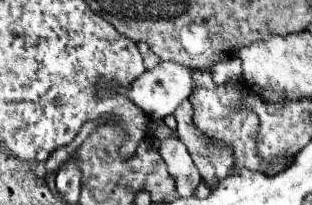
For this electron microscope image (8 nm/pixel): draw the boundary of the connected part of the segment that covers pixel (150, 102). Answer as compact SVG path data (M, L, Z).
M161 62L157 68L139 76L125 94L151 118L165 118L189 98L191 90L191 68L177 62Z

